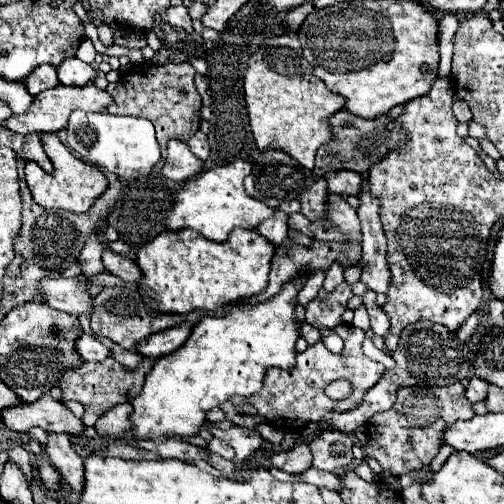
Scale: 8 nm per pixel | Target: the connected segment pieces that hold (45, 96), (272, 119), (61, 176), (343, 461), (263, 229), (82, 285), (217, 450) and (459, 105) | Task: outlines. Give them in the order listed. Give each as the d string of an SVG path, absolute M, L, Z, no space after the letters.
M94 84L88 86L58 86L58 88L50 88L46 92L40 92L38 96L34 96L32 106L22 114L22 116L10 116L6 120L6 128L10 128L12 132L18 134L40 134L40 132L58 132L62 128L66 128L68 124L68 116L74 110L84 110L84 112L104 112L106 104L110 104L110 96L106 90L96 88Z
M296 34L264 38L258 50L250 56L244 74L244 100L250 120L250 130L260 152L280 148L304 168L314 168L314 156L320 144L330 140L326 120L332 112L342 110L342 96L330 92L322 80L312 74L312 68L302 58L302 48Z
M40 134L40 140L42 140L42 146L44 146L46 154L50 154L54 170L48 174L48 172L44 172L34 162L26 164L24 180L26 180L32 196L34 196L34 202L44 206L44 208L60 208L60 210L70 210L70 212L86 212L94 204L94 200L106 190L106 176L96 166L90 166L90 164L78 160L76 156L62 156L62 150L66 146L58 140L58 136Z
M328 428L318 438L310 442L310 450L314 456L314 468L324 472L344 472L352 466L352 436Z
M276 210L276 214L268 220L262 220L256 228L256 232L260 236L264 236L268 242L272 242L274 246L280 246L286 236L288 236L288 216L280 210Z
M46 276L38 282L40 300L54 310L68 312L72 316L90 314L92 312L92 298L88 294L90 282L82 282L78 278L54 278Z
M212 438L210 444L208 444L208 448L210 448L214 454L220 454L220 456L226 458L226 460L232 460L232 458L234 458L234 450L232 450L226 442L222 442L222 440L218 440L218 438Z
M454 96L454 104L452 104L452 110L456 119L461 123L469 123L473 119L472 112L468 108L468 104L464 100L460 100L458 96Z

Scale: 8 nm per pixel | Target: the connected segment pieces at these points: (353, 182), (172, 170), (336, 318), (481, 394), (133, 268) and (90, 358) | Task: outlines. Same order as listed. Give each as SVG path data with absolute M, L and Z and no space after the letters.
M340 170L340 172L330 172L324 176L328 182L328 190L334 194L342 196L358 196L360 186L362 186L362 174L350 172L350 170Z
M170 140L168 142L168 154L166 154L166 162L162 166L162 176L174 182L182 182L192 178L194 174L198 174L202 170L202 162L190 152L186 142L180 140Z
M342 282L334 292L328 294L328 300L312 300L306 308L306 322L316 328L336 328L342 324L342 314L346 310L346 302L352 298L350 284Z
M474 376L474 378L470 378L470 382L468 382L468 386L466 386L464 396L466 396L466 400L468 400L470 404L482 402L482 400L486 398L486 388L488 388L488 382L478 380L478 378Z
M104 250L102 252L102 262L104 262L104 268L110 274L114 274L114 276L126 280L126 282L138 282L140 276L142 276L140 268L136 266L134 260L124 258L124 256L120 256L120 254L112 252L112 250Z
M82 334L76 344L74 344L74 350L80 354L82 360L86 362L100 362L100 360L106 360L110 356L108 348L94 336L90 334Z

